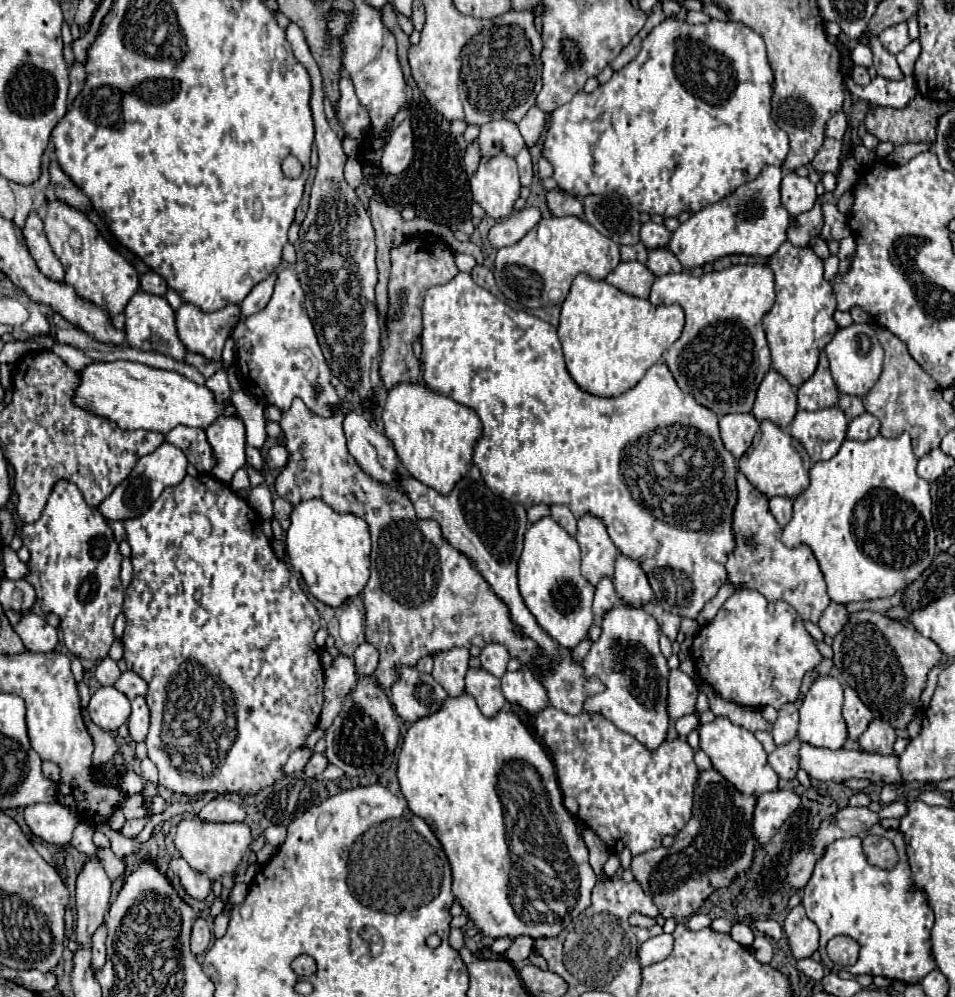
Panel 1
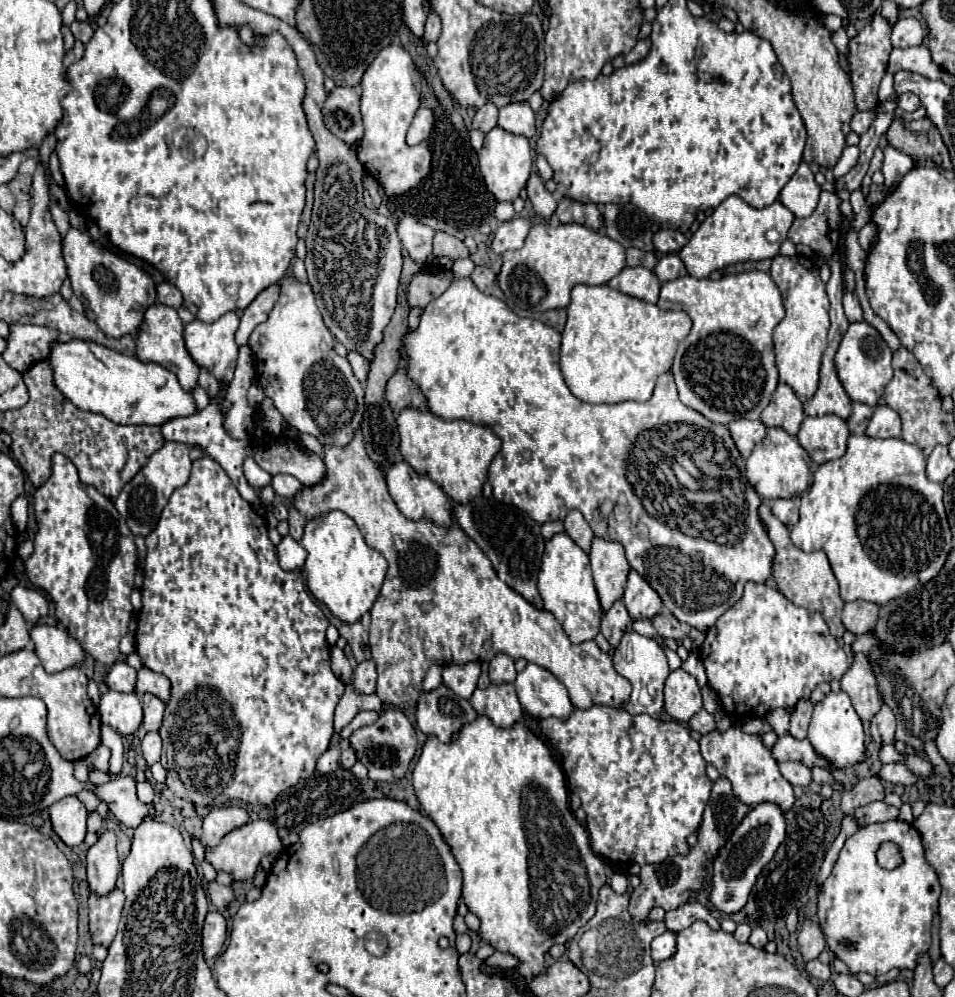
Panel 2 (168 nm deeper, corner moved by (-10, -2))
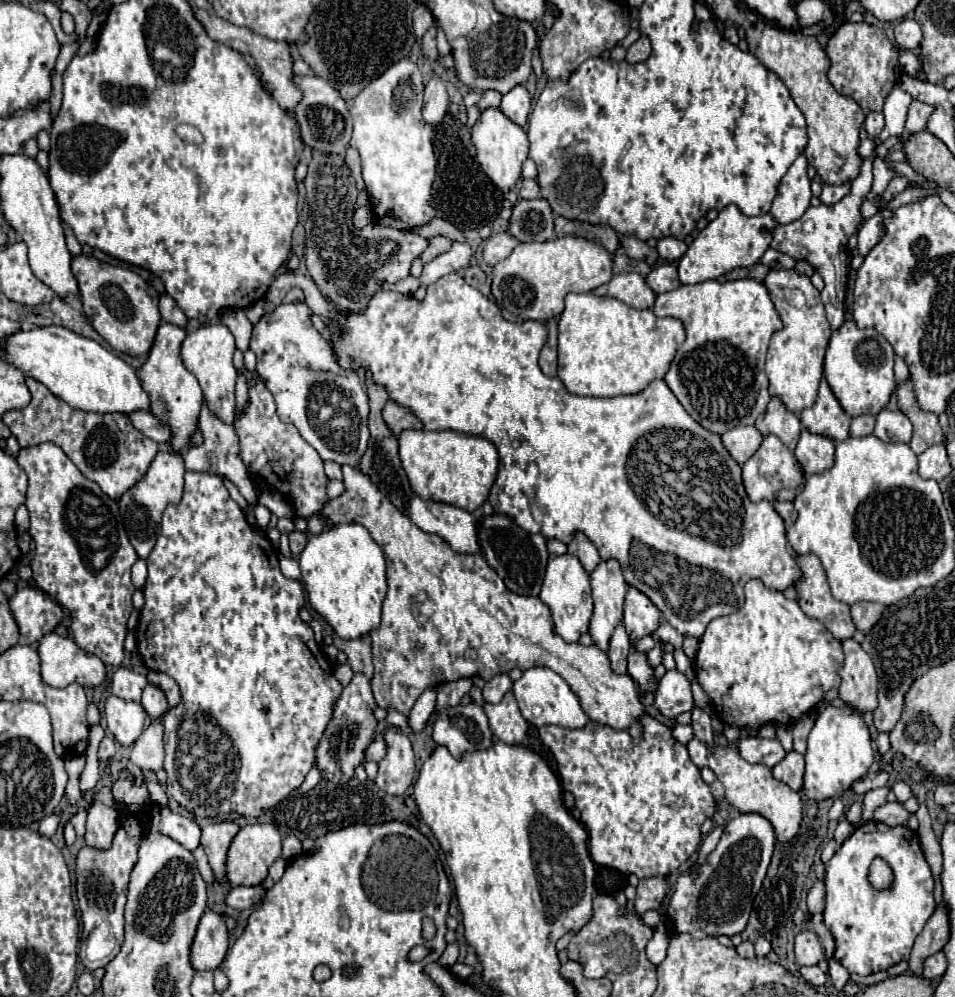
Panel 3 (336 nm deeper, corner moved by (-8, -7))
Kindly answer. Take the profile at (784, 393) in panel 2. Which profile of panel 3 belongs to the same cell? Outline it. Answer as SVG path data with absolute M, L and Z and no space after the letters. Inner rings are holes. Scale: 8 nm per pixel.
M771 398L765 414L757 418L755 426L763 436L775 434L789 450L795 450L801 434L799 418L793 412L789 412L779 398Z

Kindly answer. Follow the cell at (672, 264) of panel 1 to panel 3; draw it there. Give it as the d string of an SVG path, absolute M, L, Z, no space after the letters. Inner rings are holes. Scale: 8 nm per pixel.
M659 264L655 266L649 274L647 274L647 284L657 292L669 292L675 290L677 286L681 286L679 276L677 276L677 268L673 264Z

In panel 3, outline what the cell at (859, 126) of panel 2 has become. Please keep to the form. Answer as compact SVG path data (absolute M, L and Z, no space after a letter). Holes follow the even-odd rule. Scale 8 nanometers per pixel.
M869 112L865 122L863 122L863 128L867 130L869 136L877 136L885 126L885 120L883 120L883 114L881 112Z

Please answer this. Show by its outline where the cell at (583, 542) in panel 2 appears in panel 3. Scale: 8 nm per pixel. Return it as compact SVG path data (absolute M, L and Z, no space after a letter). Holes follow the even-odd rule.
M583 532L573 534L573 540L569 542L569 554L577 556L587 572L591 572L601 560L597 554L597 548L591 544L591 540Z

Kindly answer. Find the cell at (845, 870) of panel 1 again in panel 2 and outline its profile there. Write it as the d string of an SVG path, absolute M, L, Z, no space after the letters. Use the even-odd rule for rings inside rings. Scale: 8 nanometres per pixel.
M893 819L885 823L865 825L845 841L839 859L817 897L817 915L831 951L849 967L851 973L865 971L871 975L881 975L893 967L915 969L917 955L921 951L927 951L931 945L931 921L937 913L939 893L939 877L935 869L927 865L919 831L911 827L911 823ZM883 841L891 841L899 847L899 853L903 857L903 863L899 867L883 869L877 865L875 853Z

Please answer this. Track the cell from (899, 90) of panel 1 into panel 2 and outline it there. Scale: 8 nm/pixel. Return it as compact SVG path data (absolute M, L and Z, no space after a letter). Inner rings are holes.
M903 93L901 99L899 99L899 107L901 107L903 111L907 111L907 113L913 113L915 109L921 107L921 103L919 103L919 97L917 97L917 95L913 95L913 93Z

